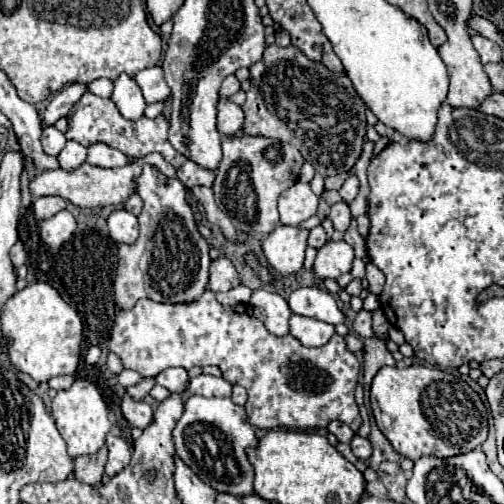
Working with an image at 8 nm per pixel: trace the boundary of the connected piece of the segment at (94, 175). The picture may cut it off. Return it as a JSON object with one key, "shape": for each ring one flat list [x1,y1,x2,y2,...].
{"shape":[[154,152,148,156,142,156,140,160,132,160,128,166,122,168,98,168,98,166,90,166,90,164,82,164,78,170,66,172,66,170,48,170,38,174,32,182,30,182,30,192,32,196,62,196,64,200,72,202,78,208,104,208,104,206,122,206,134,192,134,178,138,178,138,174,142,174,142,166,150,164,156,166,162,174,166,174,168,178,176,178,176,170,174,166,170,166,162,154]]}

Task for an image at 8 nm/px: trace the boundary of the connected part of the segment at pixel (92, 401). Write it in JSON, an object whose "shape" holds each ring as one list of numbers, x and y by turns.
{"shape":[[78,378,68,390,58,390,58,394,52,400,52,416,56,420,56,426,62,438,68,444,68,454,72,458,82,456,82,454,96,454,104,446,106,434,112,428,102,394,92,382,82,380,82,378]]}

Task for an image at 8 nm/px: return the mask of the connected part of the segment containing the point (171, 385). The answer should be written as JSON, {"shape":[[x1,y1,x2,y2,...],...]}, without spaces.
{"shape":[[166,368,156,376,156,382,170,392,186,392,186,386,190,382,190,376,184,368]]}

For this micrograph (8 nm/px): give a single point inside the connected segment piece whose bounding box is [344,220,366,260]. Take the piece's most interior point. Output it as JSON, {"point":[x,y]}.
{"point":[351,235]}

